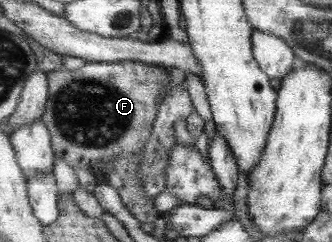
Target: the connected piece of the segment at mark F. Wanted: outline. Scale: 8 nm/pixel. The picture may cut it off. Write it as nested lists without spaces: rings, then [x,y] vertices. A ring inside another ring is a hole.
[[[136,60],[116,63],[87,62],[77,70],[61,68],[47,72],[49,102],[41,120],[51,131],[55,155],[72,168],[87,168],[97,182],[118,190],[124,206],[143,223],[163,216],[144,193],[138,177],[145,149],[152,137],[163,90],[171,72]],[[107,165],[113,165],[107,170]]]

